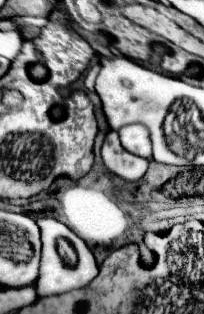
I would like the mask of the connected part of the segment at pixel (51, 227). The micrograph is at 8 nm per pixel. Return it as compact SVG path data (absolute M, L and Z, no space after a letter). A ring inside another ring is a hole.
M42 217L36 223L42 231L42 261L40 261L40 277L36 281L38 295L40 297L60 295L60 293L66 293L72 289L86 287L98 275L96 259L94 259L92 251L86 247L86 243L58 219ZM72 269L84 269L84 273L72 273Z

